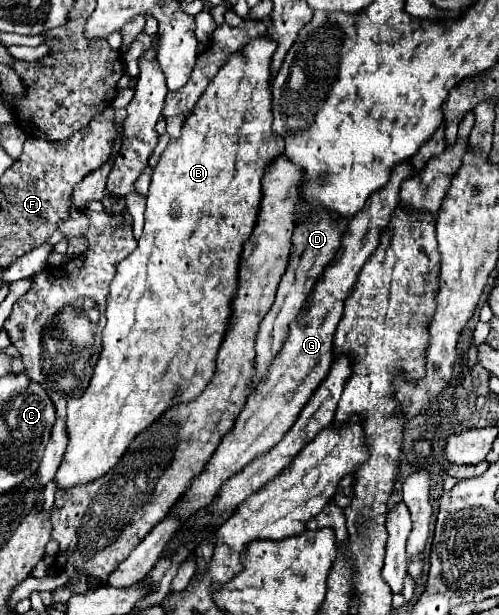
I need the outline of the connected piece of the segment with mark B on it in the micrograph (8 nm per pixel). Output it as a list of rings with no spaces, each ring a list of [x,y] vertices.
[[[267,36],[255,38],[241,52],[231,54],[227,64],[209,82],[207,90],[187,116],[181,136],[169,142],[155,166],[149,186],[145,228],[137,248],[117,264],[117,274],[107,296],[107,324],[103,328],[103,350],[85,394],[69,400],[67,432],[69,446],[57,470],[57,488],[89,484],[111,470],[121,454],[149,422],[177,402],[189,402],[207,386],[225,326],[229,324],[229,302],[237,292],[239,258],[257,222],[261,202],[261,178],[267,164],[285,150],[281,136],[273,134],[271,114],[271,56],[277,42]]]

